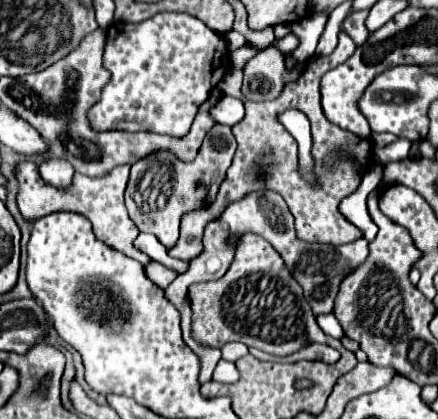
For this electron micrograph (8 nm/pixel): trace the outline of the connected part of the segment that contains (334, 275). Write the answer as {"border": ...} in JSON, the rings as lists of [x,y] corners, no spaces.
{"border":[[[261,190],[261,192],[253,192],[249,196],[245,196],[243,200],[239,202],[233,202],[217,220],[213,220],[211,224],[207,224],[205,228],[205,250],[201,256],[193,258],[189,262],[189,268],[187,272],[179,274],[163,264],[153,264],[153,270],[151,270],[151,278],[153,282],[159,286],[159,288],[167,288],[165,294],[167,298],[171,300],[171,304],[177,308],[181,317],[181,330],[183,340],[187,342],[187,346],[197,354],[199,358],[199,364],[201,364],[201,370],[199,370],[199,382],[205,384],[211,380],[211,374],[221,358],[221,352],[215,350],[215,348],[205,348],[201,344],[197,344],[193,338],[191,338],[191,316],[192,310],[188,299],[188,288],[195,282],[209,282],[209,280],[219,280],[227,268],[231,266],[233,262],[233,256],[235,256],[235,250],[237,250],[237,242],[243,234],[247,232],[253,232],[257,236],[263,236],[277,252],[279,256],[283,258],[285,266],[289,268],[289,272],[293,274],[293,278],[299,282],[299,286],[303,288],[305,292],[305,298],[309,300],[311,308],[313,308],[313,314],[315,316],[321,316],[325,312],[333,312],[333,302],[337,298],[337,290],[341,288],[341,282],[345,280],[345,276],[349,276],[349,272],[355,272],[369,256],[369,242],[365,238],[361,240],[355,240],[351,244],[343,244],[343,246],[331,246],[331,244],[309,244],[309,242],[303,242],[297,238],[295,234],[295,226],[293,226],[293,214],[289,212],[285,200],[271,192],[271,190]]]}

